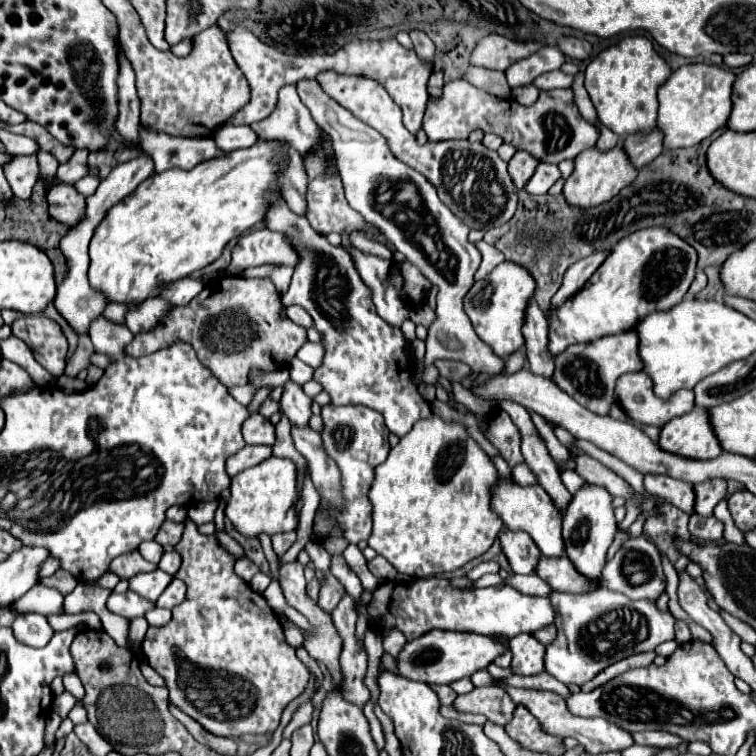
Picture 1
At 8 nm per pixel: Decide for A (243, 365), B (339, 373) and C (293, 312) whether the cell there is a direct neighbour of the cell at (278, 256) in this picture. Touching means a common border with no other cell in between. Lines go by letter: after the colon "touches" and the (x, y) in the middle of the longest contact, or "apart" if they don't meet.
A: touches (230, 275)
B: touches (287, 239)
C: apart

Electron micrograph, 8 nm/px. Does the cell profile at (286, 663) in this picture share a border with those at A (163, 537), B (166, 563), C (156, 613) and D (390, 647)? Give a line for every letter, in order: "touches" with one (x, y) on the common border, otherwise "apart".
A: touches (180, 537)
B: touches (180, 558)
C: touches (165, 622)
D: apart

